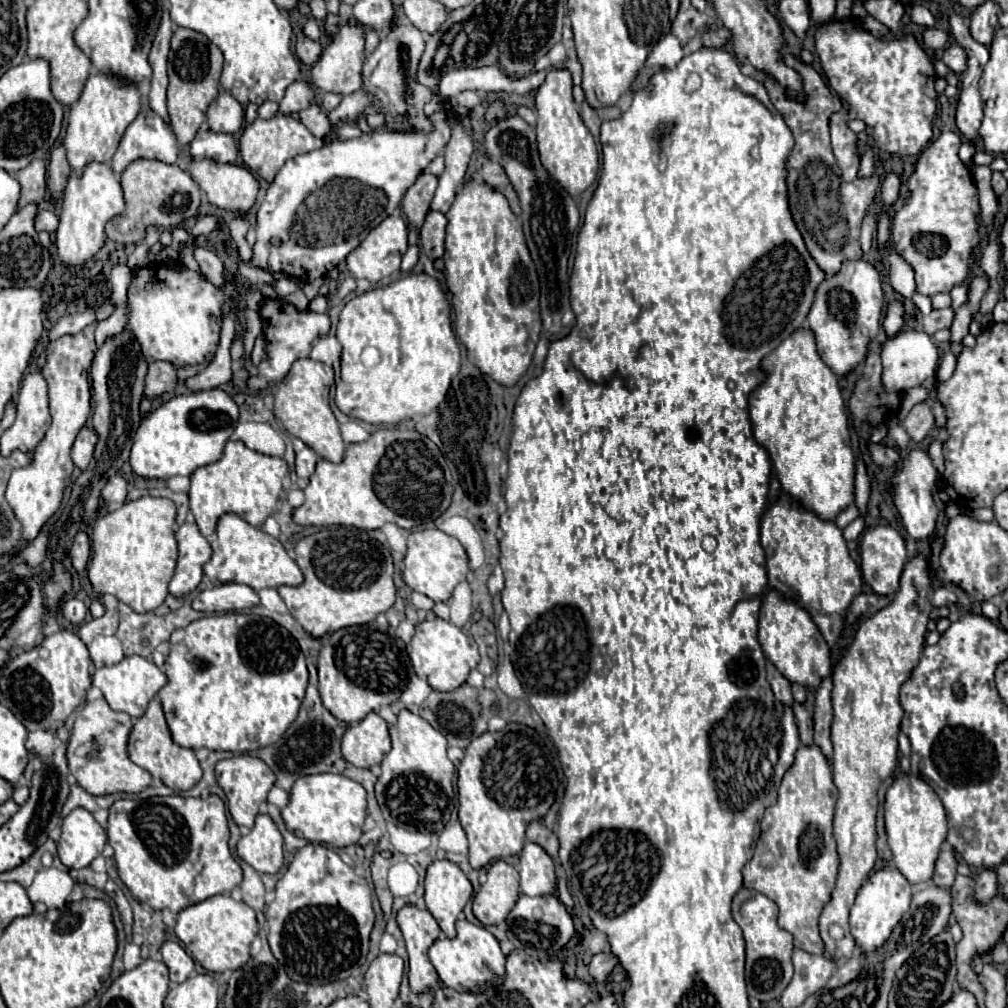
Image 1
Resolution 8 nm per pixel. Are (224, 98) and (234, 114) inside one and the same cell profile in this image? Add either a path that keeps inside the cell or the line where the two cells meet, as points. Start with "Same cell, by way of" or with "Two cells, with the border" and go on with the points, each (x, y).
Same cell, by way of (233, 106)

